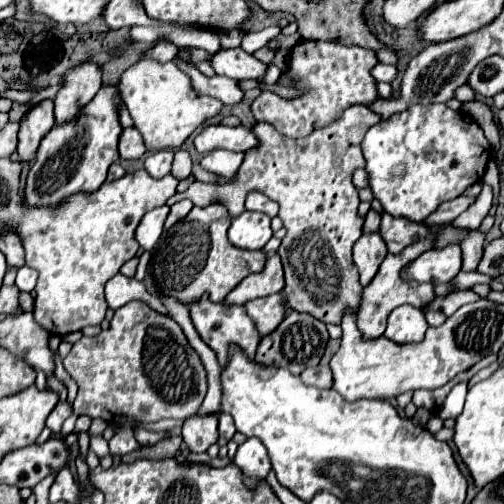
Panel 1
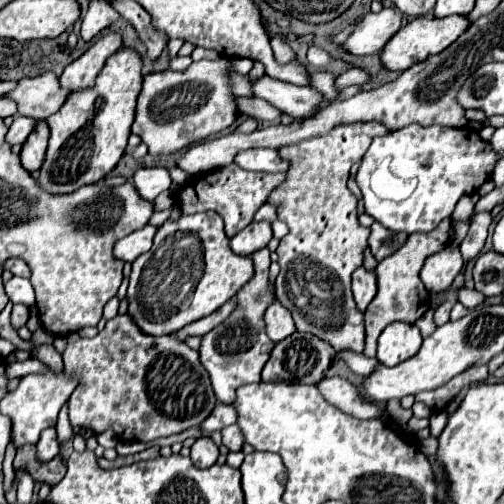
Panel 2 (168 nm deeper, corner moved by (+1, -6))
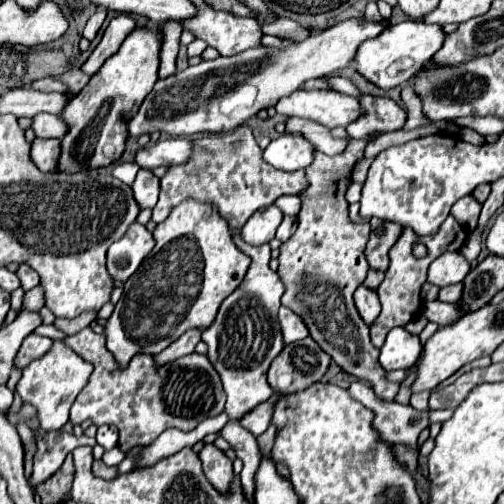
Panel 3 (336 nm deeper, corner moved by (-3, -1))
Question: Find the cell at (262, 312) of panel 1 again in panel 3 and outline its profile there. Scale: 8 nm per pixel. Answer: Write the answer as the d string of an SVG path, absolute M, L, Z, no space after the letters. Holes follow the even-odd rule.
M284 305L280 307L278 319L280 319L280 329L282 329L282 335L284 335L284 343L294 343L294 341L300 341L302 337L308 335L308 329L306 329L304 321L294 311L290 311L288 307L284 307Z

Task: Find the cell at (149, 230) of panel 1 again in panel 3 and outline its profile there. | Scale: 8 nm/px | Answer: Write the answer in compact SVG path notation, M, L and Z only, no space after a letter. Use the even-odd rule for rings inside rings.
M130 225L126 235L108 249L108 269L114 281L126 281L152 251L154 243L152 233L144 225Z

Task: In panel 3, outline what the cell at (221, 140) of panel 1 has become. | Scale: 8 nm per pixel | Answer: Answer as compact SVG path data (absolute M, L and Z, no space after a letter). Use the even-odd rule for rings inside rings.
M282 135L272 139L270 145L264 149L262 157L276 169L282 171L296 171L304 169L312 161L314 147L302 135Z

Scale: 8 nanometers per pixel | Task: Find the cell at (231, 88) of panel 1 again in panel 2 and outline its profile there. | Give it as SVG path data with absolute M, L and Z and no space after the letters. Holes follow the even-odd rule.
M238 98L238 108L244 116L250 116L262 122L272 122L282 116L278 108L272 108L266 100L260 100L260 98Z

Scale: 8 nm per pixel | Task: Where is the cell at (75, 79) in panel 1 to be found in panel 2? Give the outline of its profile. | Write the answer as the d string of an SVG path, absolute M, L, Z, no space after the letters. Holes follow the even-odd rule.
M108 32L100 36L78 60L66 66L66 70L60 76L60 84L70 88L72 92L94 86L94 80L102 70L104 62L108 60L108 56L120 48L122 48L122 36L118 32Z

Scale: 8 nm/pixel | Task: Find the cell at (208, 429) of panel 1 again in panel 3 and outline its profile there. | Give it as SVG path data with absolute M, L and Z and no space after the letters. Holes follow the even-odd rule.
M206 443L200 449L198 457L202 461L202 467L204 467L204 473L206 473L208 481L214 483L218 491L224 491L226 493L226 489L228 489L228 485L230 485L230 481L234 477L232 461L214 443Z

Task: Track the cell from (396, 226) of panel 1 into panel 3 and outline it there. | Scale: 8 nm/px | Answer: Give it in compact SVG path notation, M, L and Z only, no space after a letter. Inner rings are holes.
M375 217L369 223L372 233L370 233L370 241L368 241L368 247L366 247L368 263L370 263L372 269L386 271L388 251L392 249L392 245L402 235L402 227L394 225L394 222L382 221Z

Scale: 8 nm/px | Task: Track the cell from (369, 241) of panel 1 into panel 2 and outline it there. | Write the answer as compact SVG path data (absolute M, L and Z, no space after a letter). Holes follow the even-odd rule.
M358 268L352 274L352 292L354 292L354 300L356 300L358 310L366 312L368 304L372 302L374 294L376 294L376 276L374 276L374 272Z

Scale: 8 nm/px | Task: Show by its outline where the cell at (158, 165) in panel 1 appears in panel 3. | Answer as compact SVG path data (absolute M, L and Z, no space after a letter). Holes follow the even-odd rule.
M140 169L136 175L136 181L132 183L134 199L142 209L154 207L158 201L158 189L160 189L160 179L150 171L150 169Z

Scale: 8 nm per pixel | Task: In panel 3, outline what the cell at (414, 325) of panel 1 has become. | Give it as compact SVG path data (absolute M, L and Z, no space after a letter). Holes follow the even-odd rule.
M394 327L380 347L380 363L386 371L410 369L418 361L420 353L420 337L408 333L404 327Z

